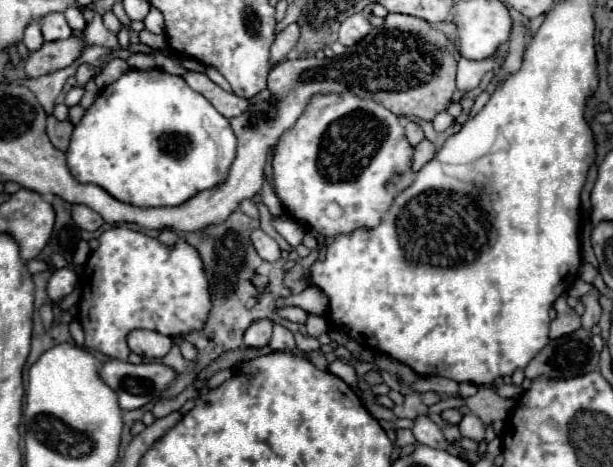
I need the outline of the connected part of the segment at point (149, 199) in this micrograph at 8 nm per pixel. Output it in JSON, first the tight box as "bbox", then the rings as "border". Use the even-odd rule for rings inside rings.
{"bbox":[66,69,236,207],"border":[[[130,69],[118,81],[104,87],[76,125],[66,151],[70,173],[80,183],[96,183],[118,201],[136,207],[174,207],[204,189],[212,189],[226,179],[234,157],[236,137],[228,119],[206,97],[190,89],[182,77],[162,69]]]}

